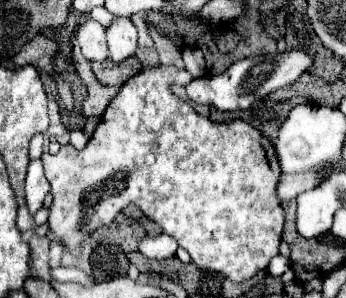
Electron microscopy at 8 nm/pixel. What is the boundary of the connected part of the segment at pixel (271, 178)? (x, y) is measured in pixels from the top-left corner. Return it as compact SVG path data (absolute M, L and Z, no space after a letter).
M173 66L140 70L122 84L84 150L70 150L70 144L66 144L56 156L42 154L54 198L48 208L48 226L70 254L80 254L86 236L104 224L108 226L128 204L140 206L150 220L174 236L198 268L226 274L228 280L244 282L252 278L278 254L284 210L276 200L280 166L272 142L246 120L212 122L170 92L172 84L184 86L190 80L192 76L186 70Z

